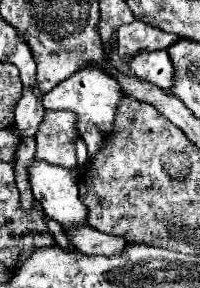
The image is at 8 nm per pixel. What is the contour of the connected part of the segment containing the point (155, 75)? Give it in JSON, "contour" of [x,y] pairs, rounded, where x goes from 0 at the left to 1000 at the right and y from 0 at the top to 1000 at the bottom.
{"contour":[[[830,177],[700,184],[640,219],[640,233],[690,274],[750,281],[800,309],[850,309],[850,281],[870,274],[870,233]]]}

